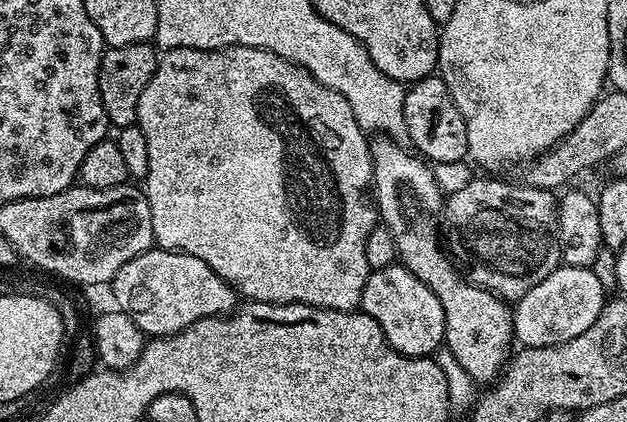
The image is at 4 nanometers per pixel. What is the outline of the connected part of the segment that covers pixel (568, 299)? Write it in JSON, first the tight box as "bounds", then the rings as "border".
{"bounds":[512,265,607,347],"border":[[[558,265],[554,271],[535,289],[527,289],[523,298],[516,300],[512,308],[513,334],[521,347],[546,347],[571,341],[571,337],[579,337],[583,329],[593,324],[594,312],[580,311],[577,299],[606,298],[607,292],[599,285],[599,277],[588,267],[566,267]]]}

